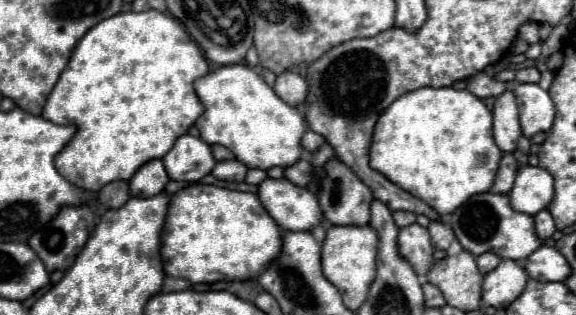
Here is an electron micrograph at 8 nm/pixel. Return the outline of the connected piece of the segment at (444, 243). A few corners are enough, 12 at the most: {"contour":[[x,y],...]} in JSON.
{"contour":[[441,220],[429,224],[431,242],[447,250],[453,240],[449,224]]}

